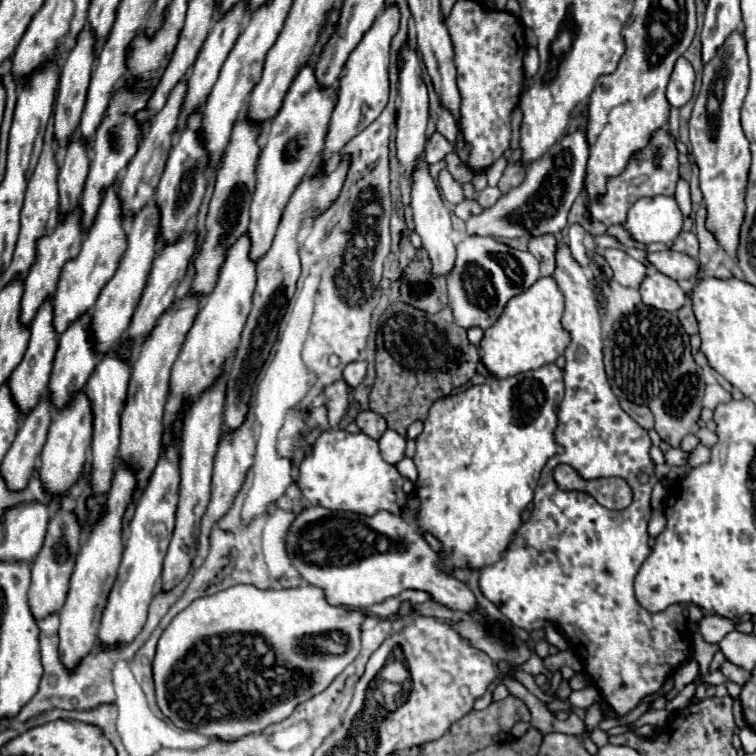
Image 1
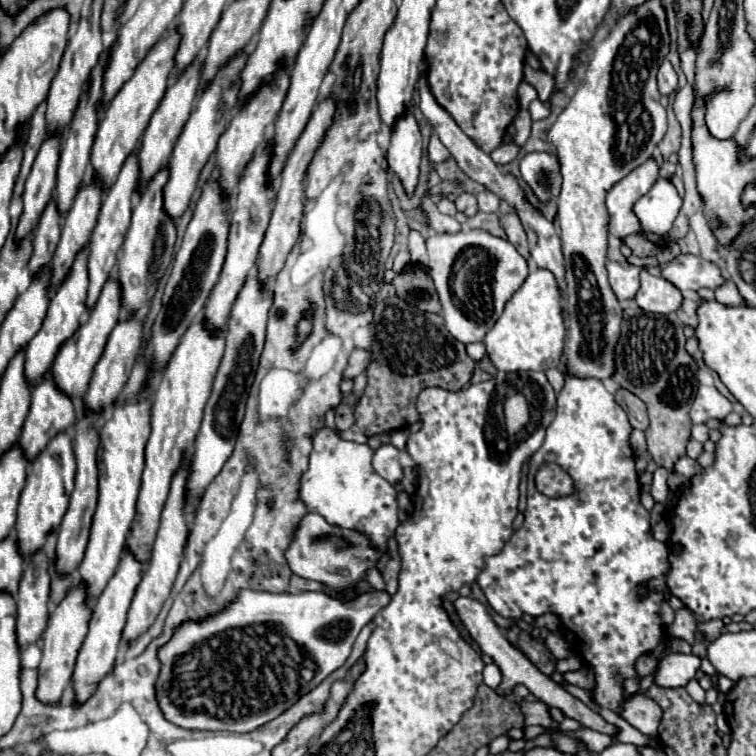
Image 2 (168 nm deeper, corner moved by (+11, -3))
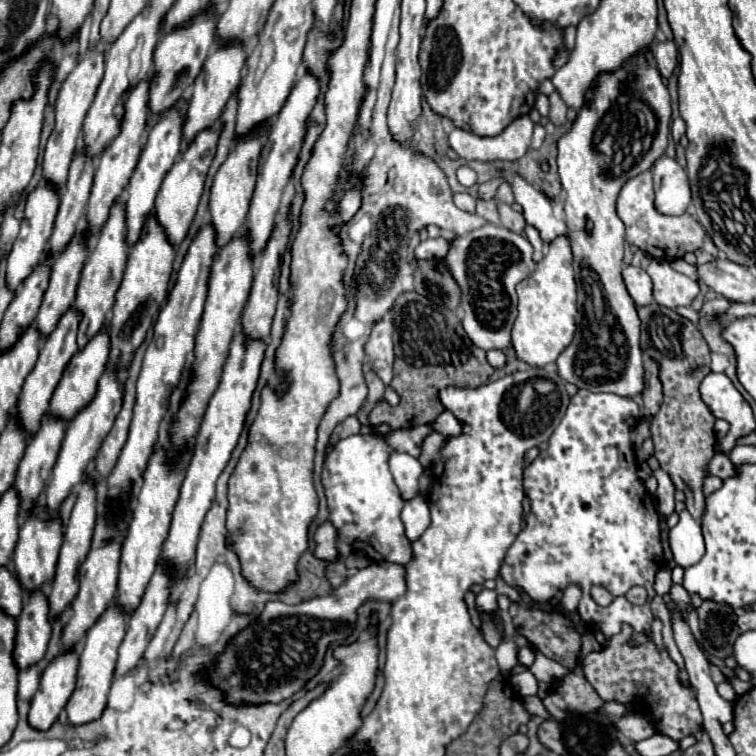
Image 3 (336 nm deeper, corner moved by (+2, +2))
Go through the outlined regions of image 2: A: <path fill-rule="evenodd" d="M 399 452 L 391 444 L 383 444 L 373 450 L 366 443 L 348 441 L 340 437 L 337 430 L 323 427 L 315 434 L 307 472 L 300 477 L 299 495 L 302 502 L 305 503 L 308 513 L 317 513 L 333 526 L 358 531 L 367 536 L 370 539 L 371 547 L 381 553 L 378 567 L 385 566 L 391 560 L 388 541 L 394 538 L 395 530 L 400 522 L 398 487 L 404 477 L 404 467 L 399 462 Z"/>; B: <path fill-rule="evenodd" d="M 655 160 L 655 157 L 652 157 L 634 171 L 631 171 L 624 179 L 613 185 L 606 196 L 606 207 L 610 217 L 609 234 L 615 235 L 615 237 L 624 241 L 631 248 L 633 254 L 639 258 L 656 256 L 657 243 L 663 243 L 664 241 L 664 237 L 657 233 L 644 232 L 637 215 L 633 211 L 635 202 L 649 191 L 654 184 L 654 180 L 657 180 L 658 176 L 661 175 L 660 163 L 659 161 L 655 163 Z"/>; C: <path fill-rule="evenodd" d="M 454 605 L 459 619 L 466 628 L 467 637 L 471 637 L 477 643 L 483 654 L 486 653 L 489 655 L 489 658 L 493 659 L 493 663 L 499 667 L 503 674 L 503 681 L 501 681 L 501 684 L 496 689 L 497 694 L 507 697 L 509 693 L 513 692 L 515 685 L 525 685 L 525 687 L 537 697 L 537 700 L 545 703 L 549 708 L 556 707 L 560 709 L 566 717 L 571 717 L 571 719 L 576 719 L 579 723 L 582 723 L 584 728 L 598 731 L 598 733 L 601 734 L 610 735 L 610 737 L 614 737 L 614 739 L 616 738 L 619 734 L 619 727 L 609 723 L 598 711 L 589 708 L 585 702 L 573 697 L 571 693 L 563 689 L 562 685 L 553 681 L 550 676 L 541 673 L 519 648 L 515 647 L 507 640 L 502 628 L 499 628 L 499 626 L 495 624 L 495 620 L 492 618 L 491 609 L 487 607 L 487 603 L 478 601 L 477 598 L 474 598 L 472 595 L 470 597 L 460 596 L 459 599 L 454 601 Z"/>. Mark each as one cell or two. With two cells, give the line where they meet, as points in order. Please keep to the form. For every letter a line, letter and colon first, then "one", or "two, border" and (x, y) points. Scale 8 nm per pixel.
A: two, border (374, 450), (371, 458), (372, 467), (397, 487)
B: two, border (623, 240), (631, 234), (639, 234), (656, 246)
C: one

